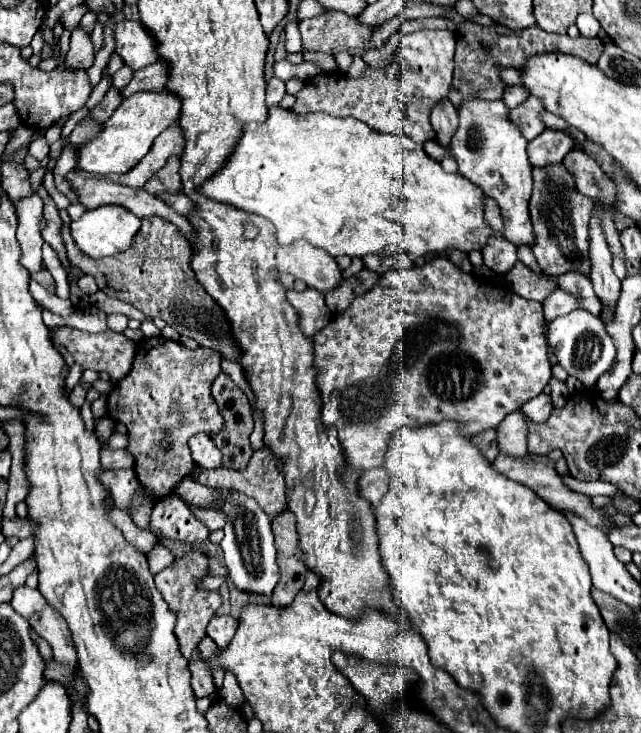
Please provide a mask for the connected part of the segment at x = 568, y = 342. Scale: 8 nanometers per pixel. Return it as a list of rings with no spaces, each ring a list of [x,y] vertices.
[[[572,310],[570,314],[550,322],[548,346],[554,350],[556,362],[568,372],[568,376],[578,378],[584,388],[594,388],[596,380],[614,364],[616,358],[616,348],[604,328],[604,322],[586,310]]]

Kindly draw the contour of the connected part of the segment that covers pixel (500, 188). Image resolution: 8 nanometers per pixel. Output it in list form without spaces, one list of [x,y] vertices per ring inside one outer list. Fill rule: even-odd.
[[[480,98],[466,100],[464,108],[458,110],[460,126],[452,138],[450,150],[458,162],[458,174],[478,186],[486,196],[490,196],[502,214],[504,232],[502,238],[514,246],[532,246],[532,222],[528,214],[528,202],[532,196],[532,166],[528,164],[524,136],[520,130],[506,120],[508,108],[502,100],[486,102]]]

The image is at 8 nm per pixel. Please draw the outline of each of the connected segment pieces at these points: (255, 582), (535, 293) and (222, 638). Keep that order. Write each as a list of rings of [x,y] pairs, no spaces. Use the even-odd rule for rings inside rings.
[[[218,490],[218,492],[226,500],[224,506],[220,508],[226,514],[224,538],[220,542],[220,548],[224,552],[224,562],[226,562],[230,580],[240,592],[270,596],[280,578],[270,520],[268,516],[264,516],[264,512],[260,512],[260,506],[252,498],[240,496],[240,492],[228,492],[228,490]]]
[[[518,262],[506,274],[506,280],[518,296],[522,296],[526,300],[534,300],[534,302],[544,300],[544,296],[548,296],[556,288],[556,278],[554,276],[536,276],[522,262]]]
[[[214,616],[208,624],[208,636],[220,646],[220,650],[224,650],[236,634],[236,628],[238,622],[232,616]]]

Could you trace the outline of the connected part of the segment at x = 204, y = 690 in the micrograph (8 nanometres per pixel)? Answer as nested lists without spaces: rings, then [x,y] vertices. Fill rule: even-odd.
[[[202,658],[190,660],[190,672],[192,672],[192,688],[194,688],[196,698],[204,698],[204,696],[210,696],[216,692],[214,684],[212,684],[212,674]]]

